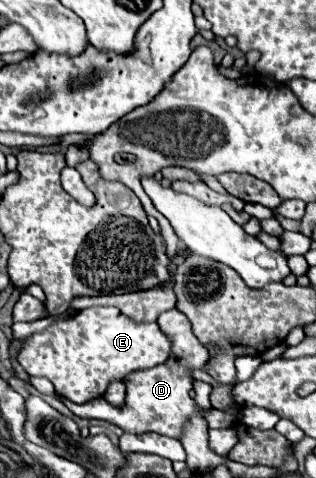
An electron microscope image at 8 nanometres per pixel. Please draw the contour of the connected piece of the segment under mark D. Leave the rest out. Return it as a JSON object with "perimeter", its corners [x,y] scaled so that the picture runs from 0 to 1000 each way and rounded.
{"perimeter":[[[525,653],[525,661],[506,661],[500,669],[506,690],[532,703],[544,736],[538,736],[538,753],[487,766],[487,770],[462,770],[462,774],[430,774],[411,778],[392,791],[399,803],[399,837],[386,849],[354,849],[342,845],[329,833],[304,833],[285,837],[278,845],[234,845],[215,841],[203,828],[177,824],[177,833],[234,866],[253,874],[310,874],[310,879],[335,879],[354,883],[367,891],[380,891],[392,904],[418,904],[418,908],[462,908],[462,904],[494,904],[513,912],[538,912],[538,916],[563,916],[589,879],[620,862],[620,845],[601,833],[601,812],[608,812],[608,787],[601,774],[608,770],[639,770],[665,741],[658,732],[627,715],[627,707],[608,695],[601,674],[589,669],[582,657],[570,653]]]}

